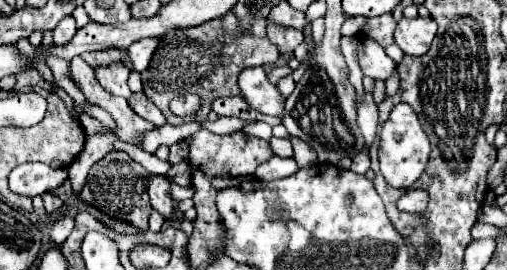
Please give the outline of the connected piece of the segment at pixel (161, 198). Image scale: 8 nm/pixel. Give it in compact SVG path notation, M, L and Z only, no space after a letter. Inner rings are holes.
M151 175L149 177L149 197L151 197L153 209L159 211L165 221L173 219L175 201L171 197L171 185L165 177L161 177L161 175Z

